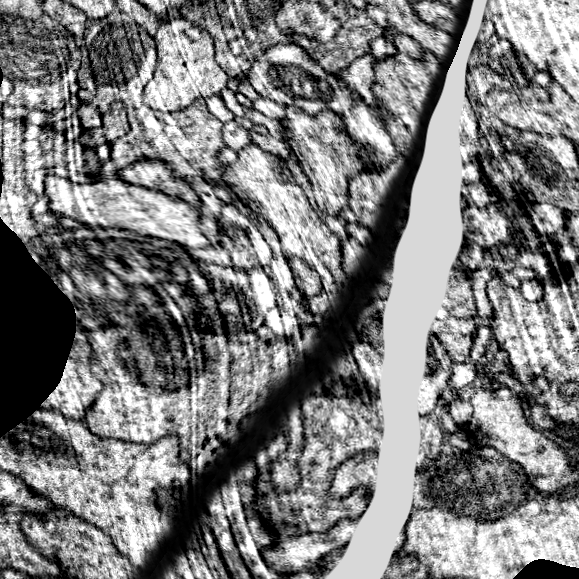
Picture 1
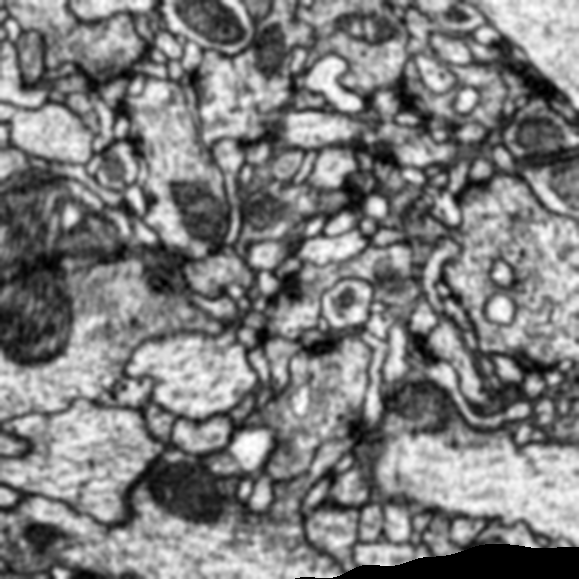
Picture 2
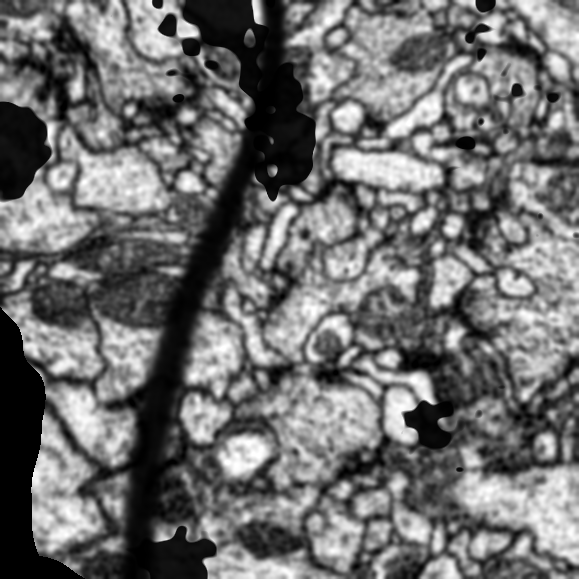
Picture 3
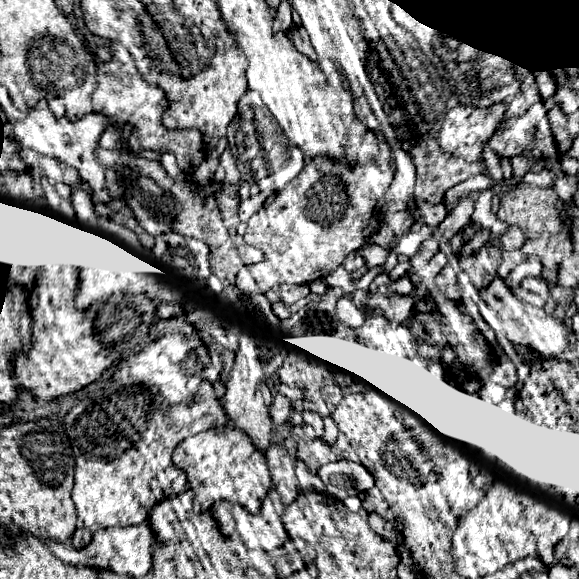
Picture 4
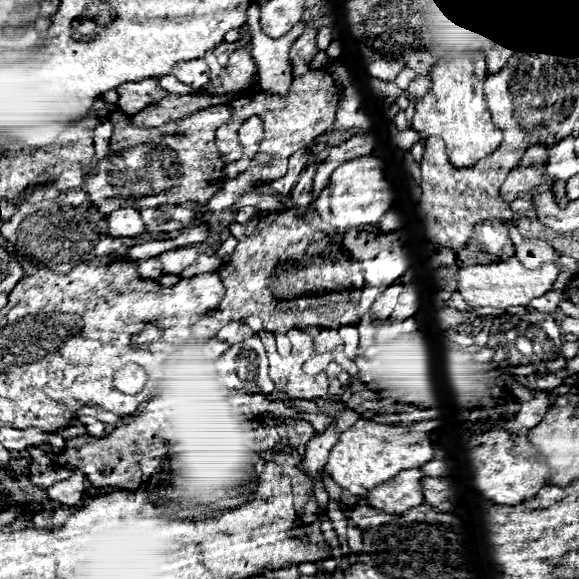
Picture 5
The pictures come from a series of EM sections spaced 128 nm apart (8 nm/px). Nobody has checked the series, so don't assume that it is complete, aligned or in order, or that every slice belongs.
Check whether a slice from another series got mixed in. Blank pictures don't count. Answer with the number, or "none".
none

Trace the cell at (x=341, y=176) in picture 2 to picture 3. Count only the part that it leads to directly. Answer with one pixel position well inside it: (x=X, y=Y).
(x=331, y=221)

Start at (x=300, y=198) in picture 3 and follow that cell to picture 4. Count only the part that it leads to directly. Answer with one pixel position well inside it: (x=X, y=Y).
(x=347, y=314)

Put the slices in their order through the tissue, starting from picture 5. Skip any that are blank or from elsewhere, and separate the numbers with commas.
5, 1, 2, 3, 4

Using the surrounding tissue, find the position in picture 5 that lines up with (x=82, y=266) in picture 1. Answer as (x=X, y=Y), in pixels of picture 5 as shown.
(x=529, y=340)

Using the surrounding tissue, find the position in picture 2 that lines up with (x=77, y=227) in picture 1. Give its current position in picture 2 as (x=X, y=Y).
(x=27, y=160)

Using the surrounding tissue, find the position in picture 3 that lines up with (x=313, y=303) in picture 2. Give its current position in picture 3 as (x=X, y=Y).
(x=308, y=325)

